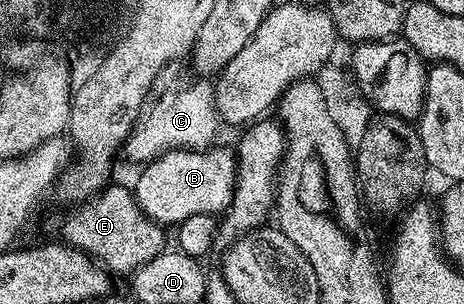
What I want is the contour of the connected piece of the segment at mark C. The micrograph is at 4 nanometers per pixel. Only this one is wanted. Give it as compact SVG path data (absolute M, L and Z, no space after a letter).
M196 80L200 81L186 86L185 89L164 93L145 108L124 143L123 156L128 156L132 161L147 163L170 149L206 149L215 142L212 140L215 139L216 132L222 129L218 116L218 101L214 96L213 86L204 82L207 80Z

